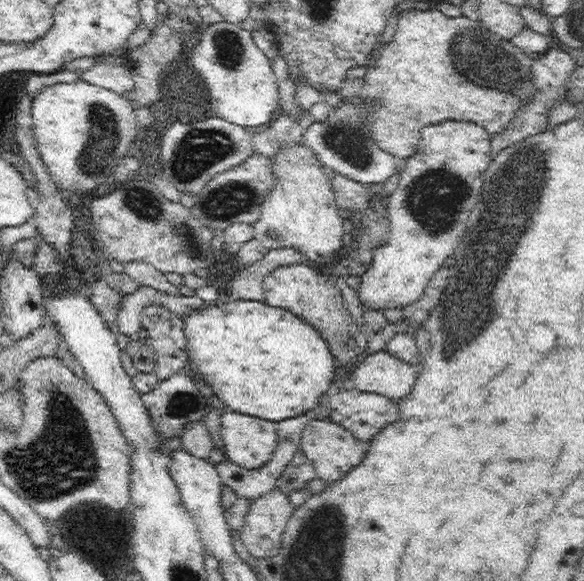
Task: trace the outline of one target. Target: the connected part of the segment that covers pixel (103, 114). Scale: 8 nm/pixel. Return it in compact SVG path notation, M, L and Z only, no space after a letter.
M83 80L44 88L32 102L32 128L49 172L60 187L71 191L90 191L105 183L116 173L118 165L127 160L131 145L142 144L151 136L149 129L139 125L135 107L125 94L91 85Z

